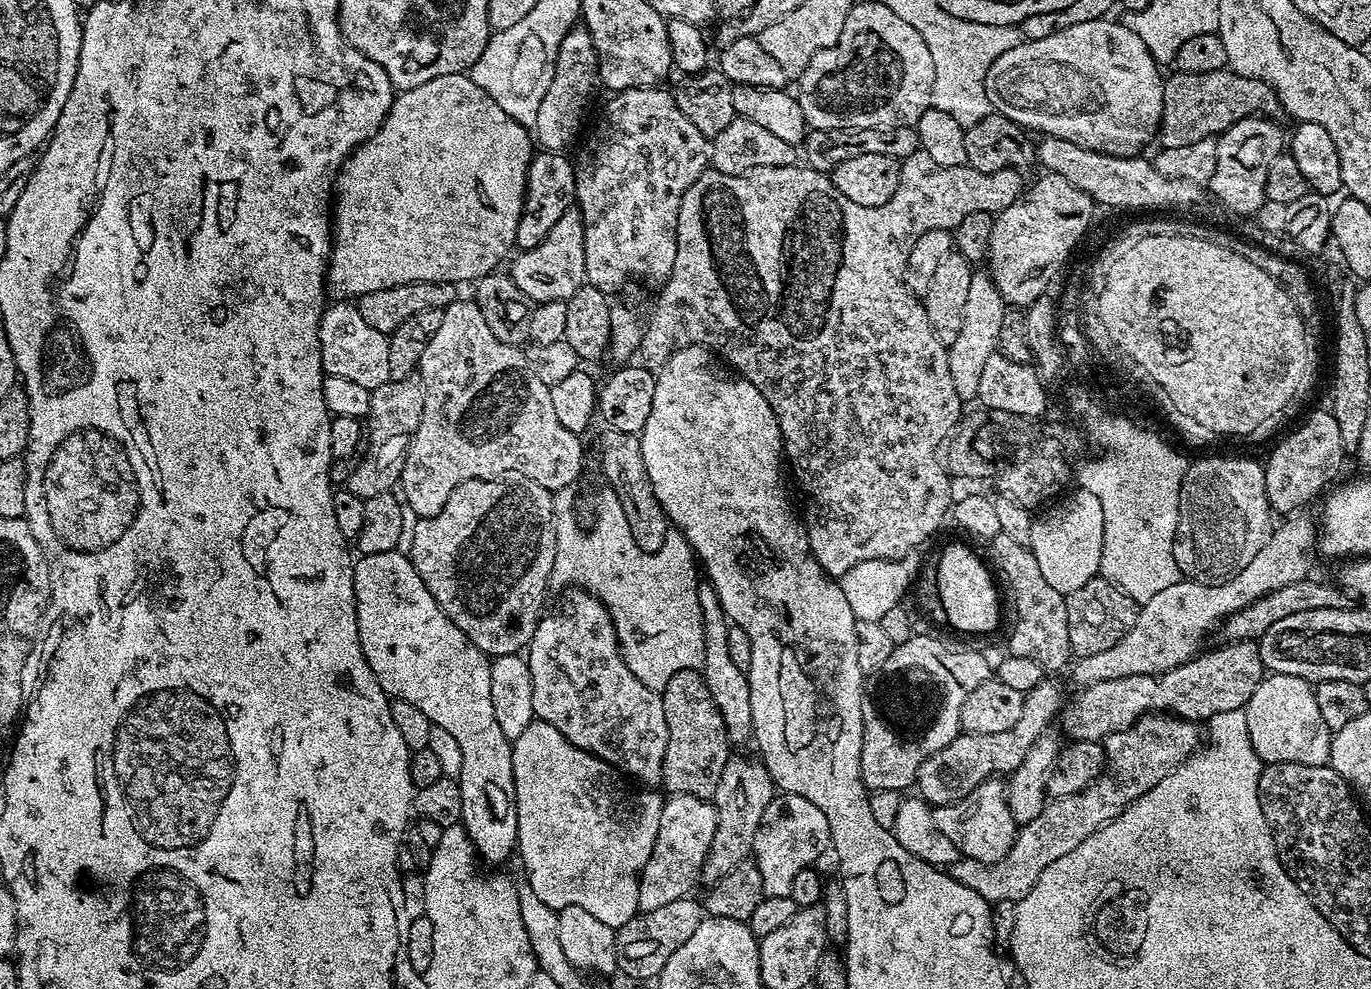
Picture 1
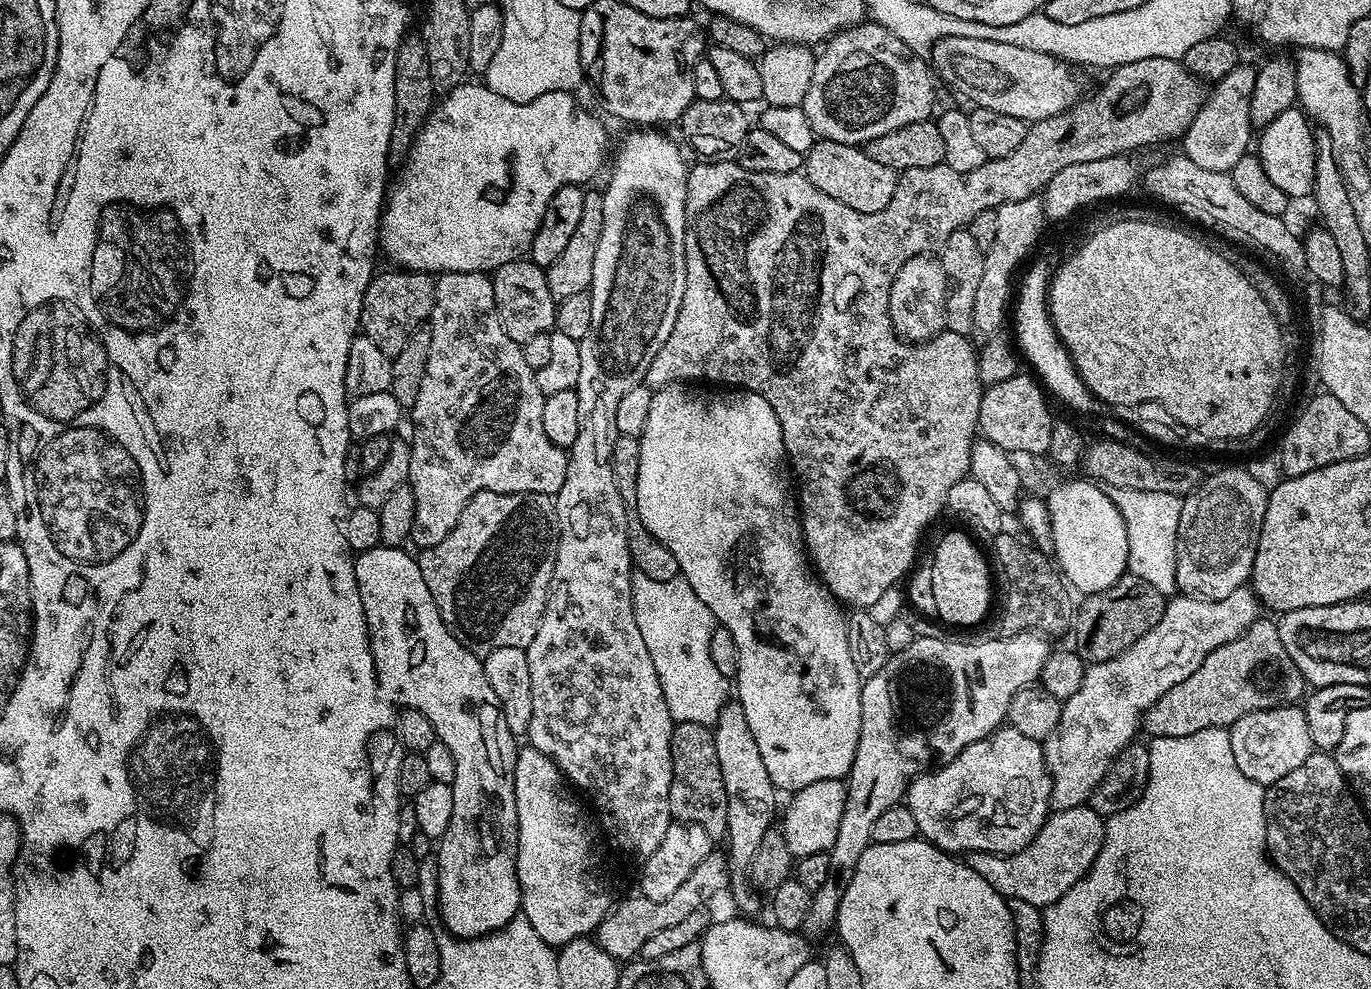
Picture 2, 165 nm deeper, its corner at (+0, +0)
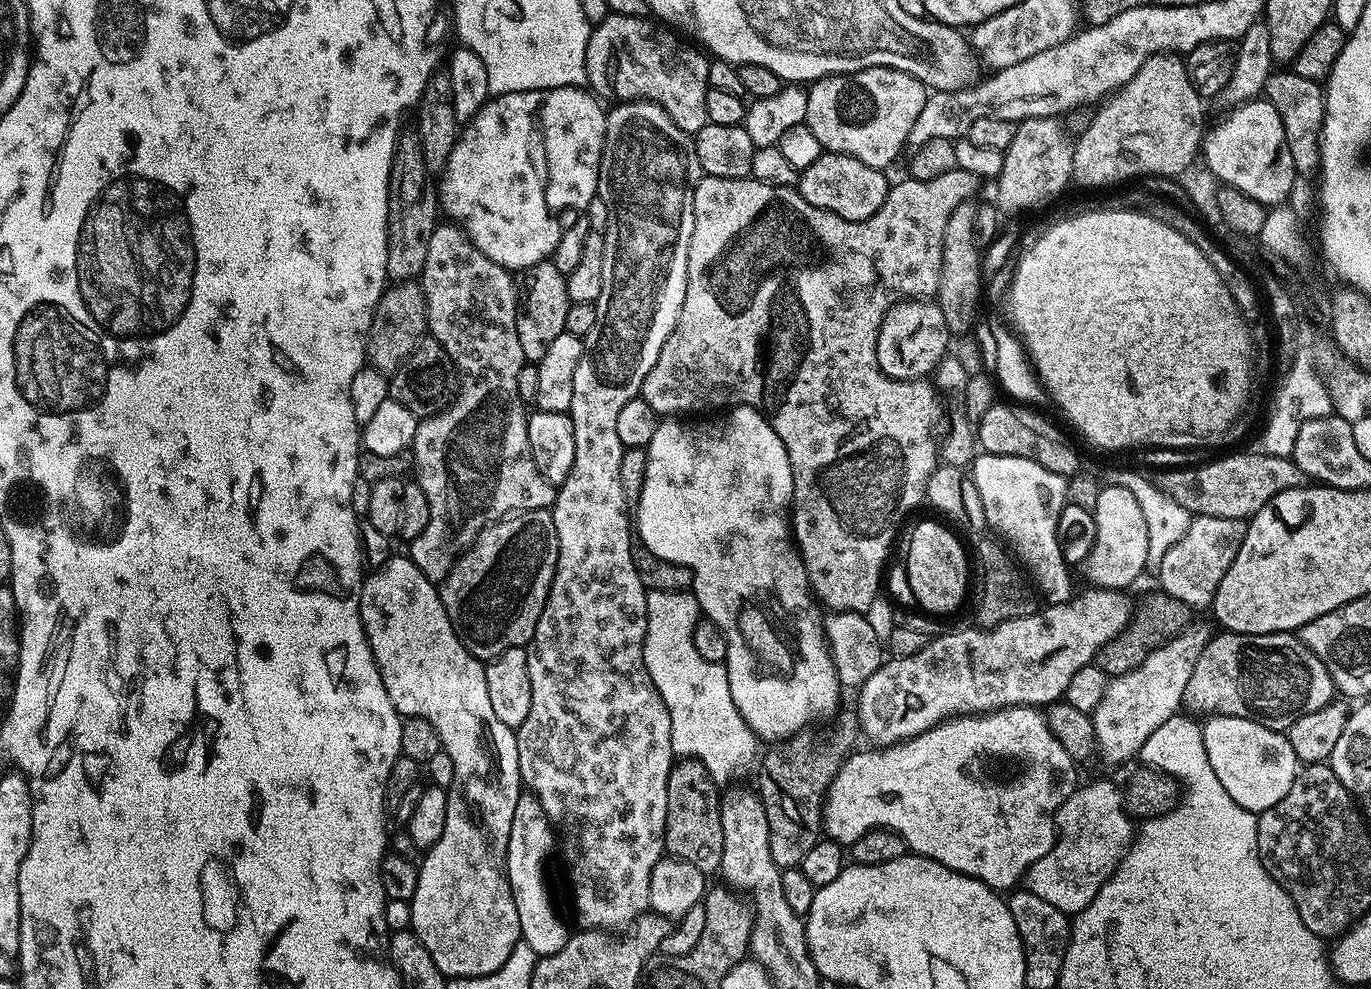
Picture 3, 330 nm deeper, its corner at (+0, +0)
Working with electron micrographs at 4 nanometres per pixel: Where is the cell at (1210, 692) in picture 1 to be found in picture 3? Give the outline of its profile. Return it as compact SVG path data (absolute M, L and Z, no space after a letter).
M1223 630L1217 633L1217 636L1215 633L1209 639L1202 654L1198 654L1198 662L1194 662L1194 674L1190 674L1190 682L1186 682L1184 704L1189 713L1250 718L1250 722L1258 722L1276 732L1284 732L1294 722L1298 722L1302 714L1322 710L1322 706L1326 706L1337 695L1330 670L1326 670L1323 662L1305 646L1299 635L1290 632L1238 634Z

